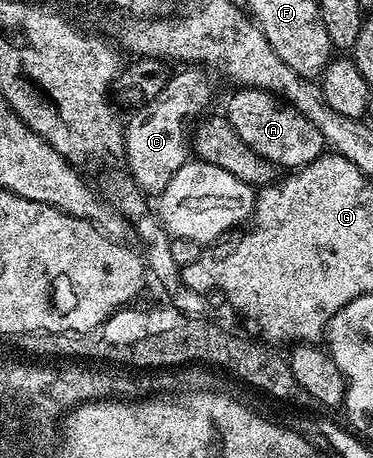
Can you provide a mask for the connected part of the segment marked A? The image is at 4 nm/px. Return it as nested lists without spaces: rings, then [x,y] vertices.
[[[242,87],[234,92],[238,93],[231,95],[224,116],[236,131],[236,135],[240,135],[240,139],[244,139],[244,143],[248,143],[248,147],[252,147],[256,155],[268,159],[273,165],[286,171],[300,169],[322,156],[324,142],[320,131],[304,114],[296,111],[296,107],[266,89]]]

